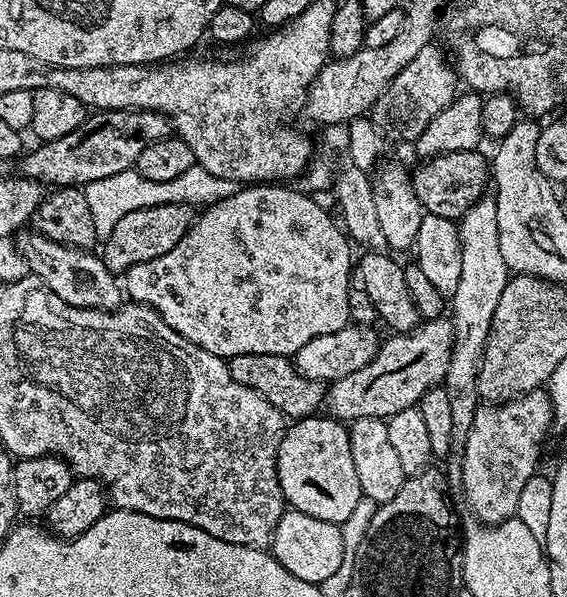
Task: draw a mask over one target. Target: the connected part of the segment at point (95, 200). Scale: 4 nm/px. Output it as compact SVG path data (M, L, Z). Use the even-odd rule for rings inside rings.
M195 164L185 174L173 178L173 182L149 182L149 178L141 178L134 170L112 174L110 178L97 178L97 182L89 182L83 188L85 198L89 202L89 210L93 210L93 226L95 235L105 238L113 234L113 226L125 218L133 210L141 210L145 206L165 206L166 204L189 204L206 206L218 200L229 198L239 192L240 185L229 178L217 178L217 174L209 174L200 164ZM199 204L199 205L198 205Z

